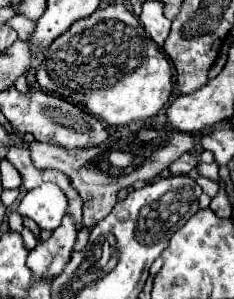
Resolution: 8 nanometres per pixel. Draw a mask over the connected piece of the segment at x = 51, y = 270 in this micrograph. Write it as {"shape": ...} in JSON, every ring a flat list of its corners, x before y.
{"shape":[[66,214,60,228,56,228,48,240,42,240,30,252,28,266,34,272,34,278,48,278,60,274,72,258,76,238,76,222,70,214]]}

